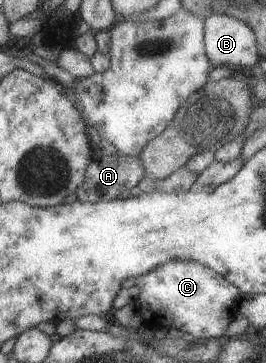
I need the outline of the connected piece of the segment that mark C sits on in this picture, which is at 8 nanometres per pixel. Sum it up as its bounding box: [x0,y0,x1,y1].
[133,260,241,339]

